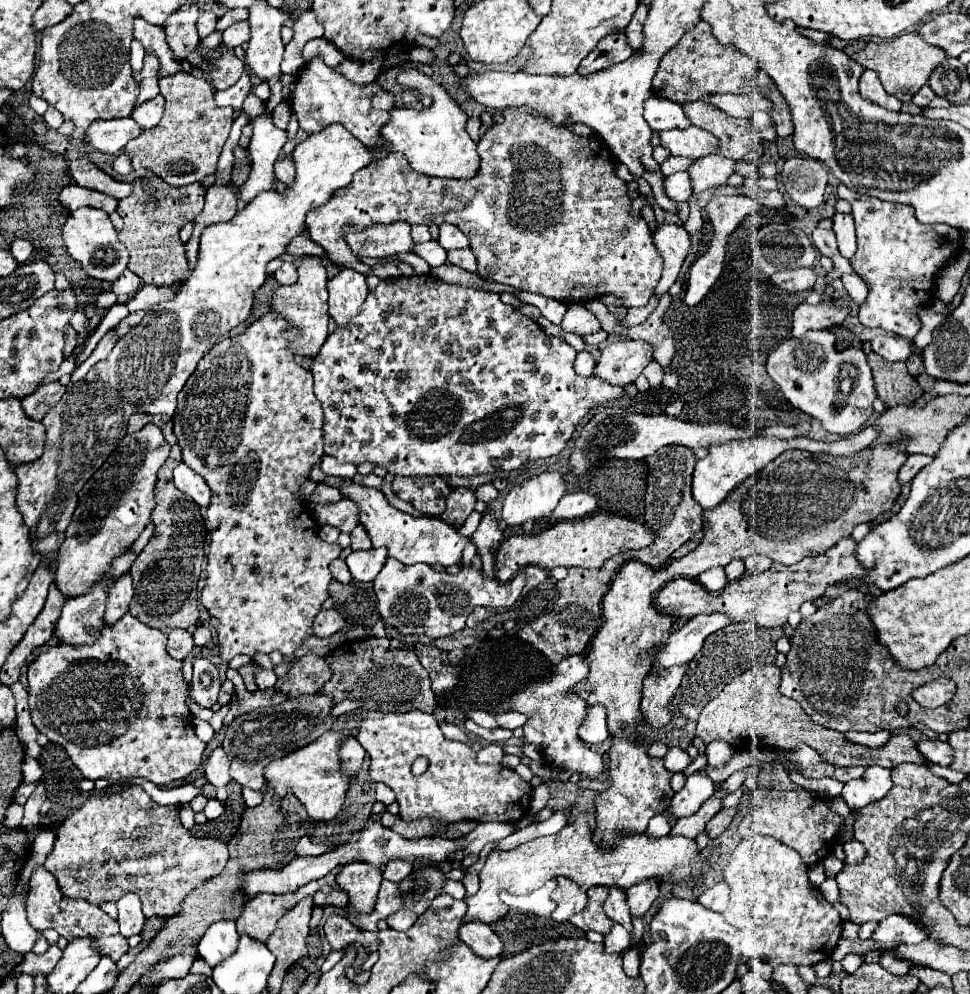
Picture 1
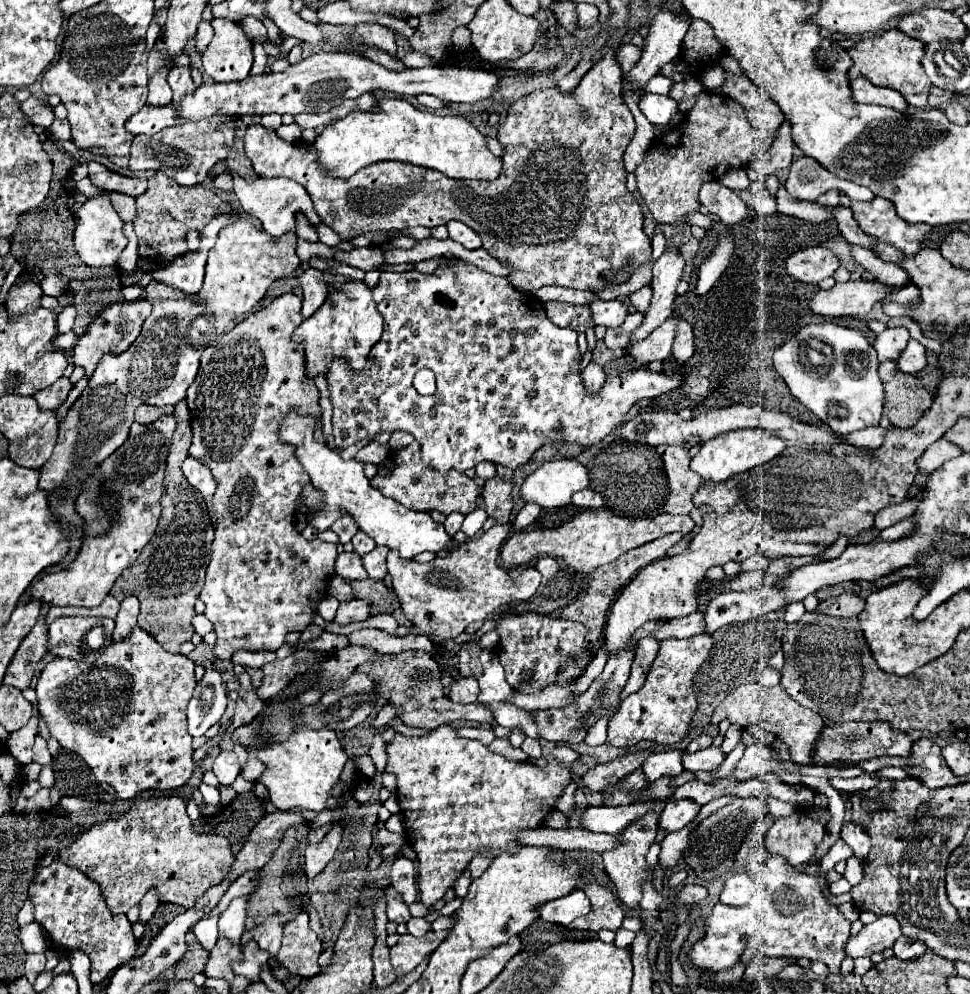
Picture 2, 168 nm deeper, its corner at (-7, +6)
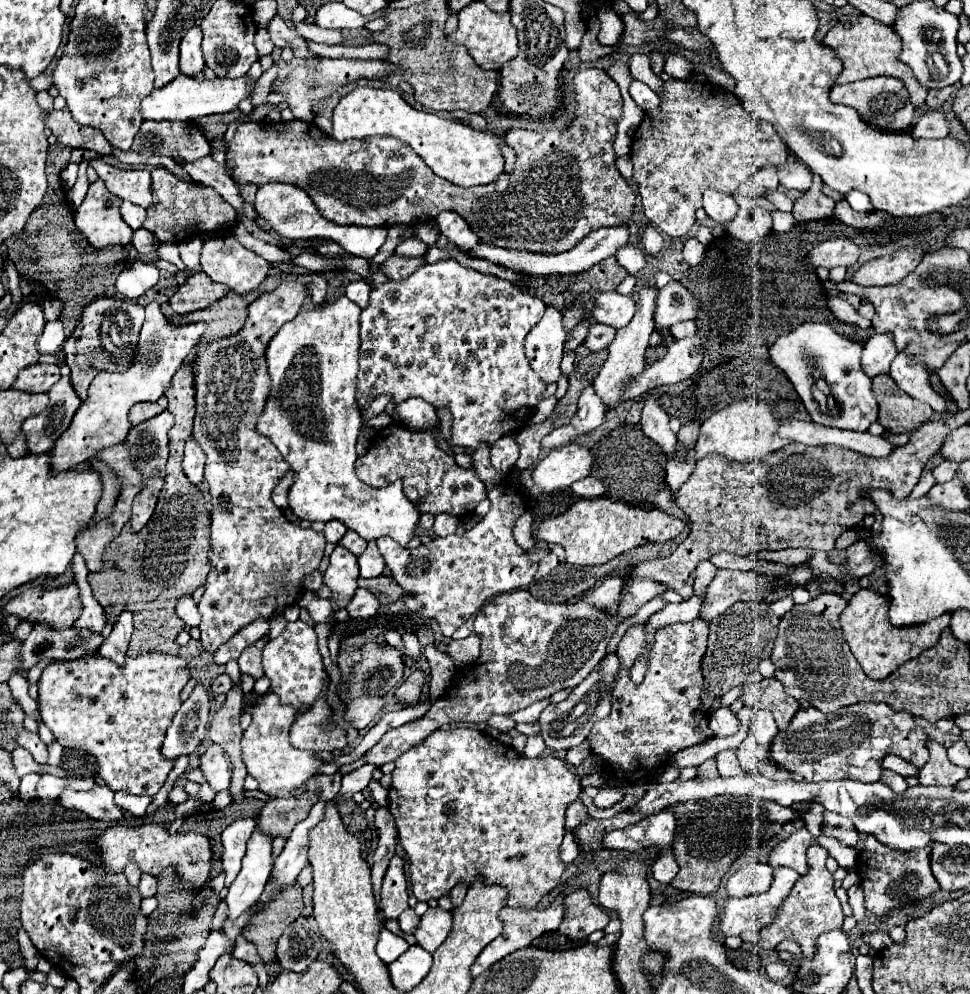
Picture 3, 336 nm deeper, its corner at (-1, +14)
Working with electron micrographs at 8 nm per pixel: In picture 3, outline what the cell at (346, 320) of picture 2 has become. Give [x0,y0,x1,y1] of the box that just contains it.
[256,296,420,546]

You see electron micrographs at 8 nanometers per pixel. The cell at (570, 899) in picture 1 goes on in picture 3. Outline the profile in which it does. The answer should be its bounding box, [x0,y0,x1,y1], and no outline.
[472,894,564,976]

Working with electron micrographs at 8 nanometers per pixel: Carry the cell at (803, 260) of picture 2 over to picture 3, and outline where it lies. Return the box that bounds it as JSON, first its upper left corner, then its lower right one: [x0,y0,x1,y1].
[808,238,862,268]

